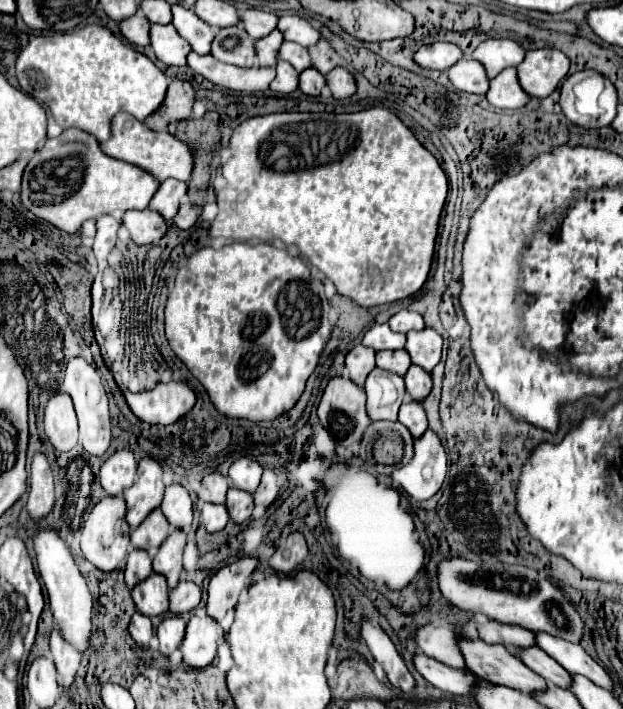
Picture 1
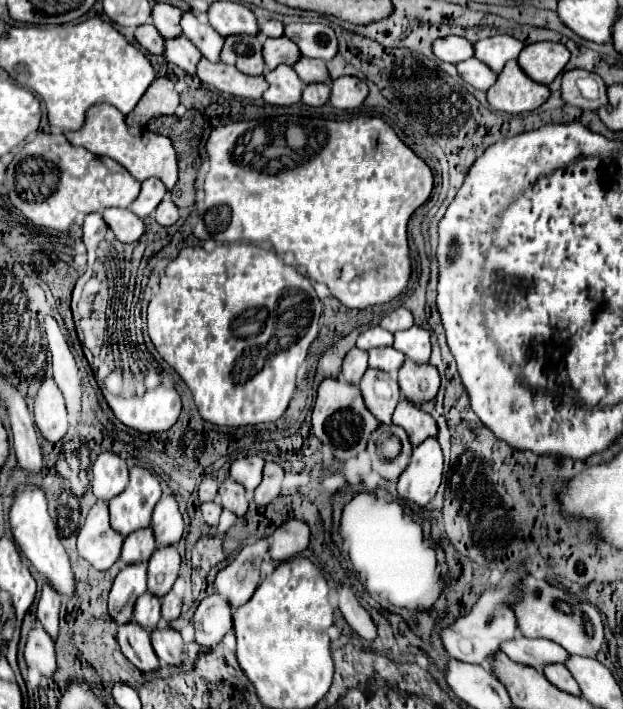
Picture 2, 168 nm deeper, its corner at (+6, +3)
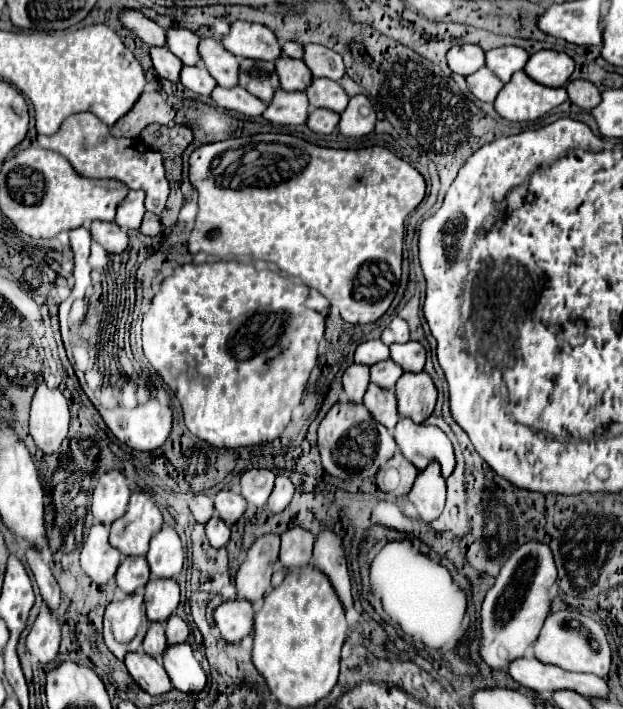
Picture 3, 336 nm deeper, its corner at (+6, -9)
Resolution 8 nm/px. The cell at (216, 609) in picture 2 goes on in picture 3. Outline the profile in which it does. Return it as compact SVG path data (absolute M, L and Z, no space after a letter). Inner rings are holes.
M248 600L222 602L214 610L214 618L222 638L234 644L240 642L244 636L248 636L254 628L254 608L252 608L252 602Z

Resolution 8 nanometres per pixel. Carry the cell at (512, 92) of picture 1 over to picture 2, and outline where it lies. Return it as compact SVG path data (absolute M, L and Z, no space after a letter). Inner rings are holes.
M510 60L498 74L498 80L488 90L488 102L494 110L518 114L536 110L548 98L548 86L532 82L516 60Z

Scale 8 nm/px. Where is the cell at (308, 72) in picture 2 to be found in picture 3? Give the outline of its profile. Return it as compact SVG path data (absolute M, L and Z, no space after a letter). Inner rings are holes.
M314 80L312 86L306 92L310 100L310 108L328 108L336 114L342 114L344 108L348 106L348 94L342 94L342 86L332 80Z

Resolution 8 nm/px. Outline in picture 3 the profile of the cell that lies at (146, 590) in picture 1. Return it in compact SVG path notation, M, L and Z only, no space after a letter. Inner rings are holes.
M152 624L152 626L150 626L148 636L144 638L142 648L144 648L144 652L146 652L148 656L152 656L154 660L162 662L162 654L164 654L164 650L168 648L166 634L164 634L164 624Z

